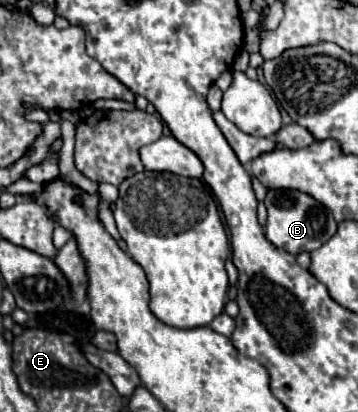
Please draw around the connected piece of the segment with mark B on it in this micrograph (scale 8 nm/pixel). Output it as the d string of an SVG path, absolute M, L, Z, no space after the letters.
M269 190L265 198L265 208L267 208L267 226L265 226L267 240L273 242L277 248L287 250L289 254L317 250L337 232L337 222L331 210L327 210L323 204L319 204L315 198L303 192Z

